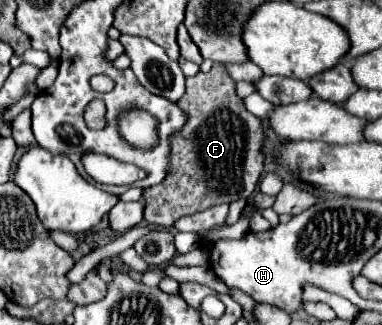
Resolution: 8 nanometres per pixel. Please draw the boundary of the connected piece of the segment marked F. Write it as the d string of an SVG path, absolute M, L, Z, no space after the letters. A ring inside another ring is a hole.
M221 64L187 78L187 92L177 102L187 120L169 144L169 168L161 184L143 190L145 220L157 228L171 228L179 218L203 212L215 204L249 198L263 172L261 120L245 110L235 94L235 82Z

